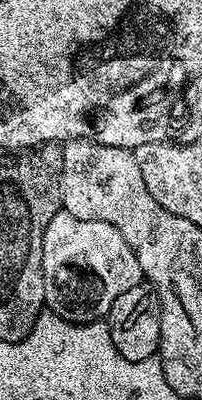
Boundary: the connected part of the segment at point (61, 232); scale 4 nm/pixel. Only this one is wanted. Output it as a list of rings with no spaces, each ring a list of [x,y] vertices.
[[[65,211],[52,215],[52,223],[44,227],[42,274],[45,308],[77,325],[103,320],[119,295],[144,281],[140,259],[112,223],[76,219]]]

